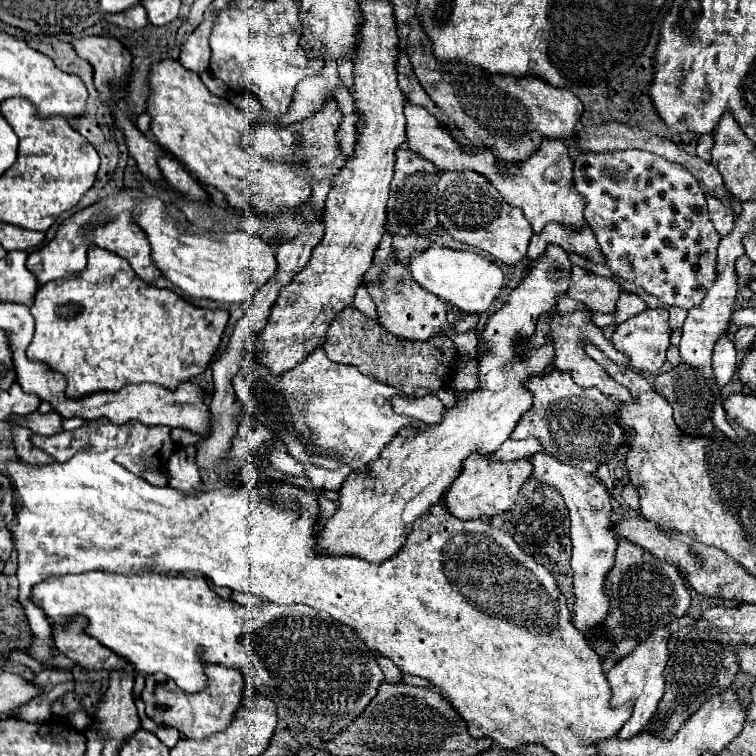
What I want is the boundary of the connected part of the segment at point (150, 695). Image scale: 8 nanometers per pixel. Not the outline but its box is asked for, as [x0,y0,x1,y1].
[142,664,246,740]

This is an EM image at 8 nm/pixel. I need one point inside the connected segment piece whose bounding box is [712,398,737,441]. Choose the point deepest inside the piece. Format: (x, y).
(720, 422)

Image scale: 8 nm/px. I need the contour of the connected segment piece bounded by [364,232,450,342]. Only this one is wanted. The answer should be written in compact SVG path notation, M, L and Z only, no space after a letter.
M386 232L382 242L376 248L374 254L374 264L370 270L364 274L364 286L366 287L376 308L380 314L382 326L400 338L406 340L432 340L438 334L448 332L448 318L446 318L446 302L440 300L438 296L426 292L420 284L414 282L410 272L404 266L398 266L396 254L392 248L392 236Z

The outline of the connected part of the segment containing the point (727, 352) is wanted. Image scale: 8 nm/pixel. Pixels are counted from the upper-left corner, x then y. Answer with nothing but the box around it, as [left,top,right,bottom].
[714,336,738,386]

